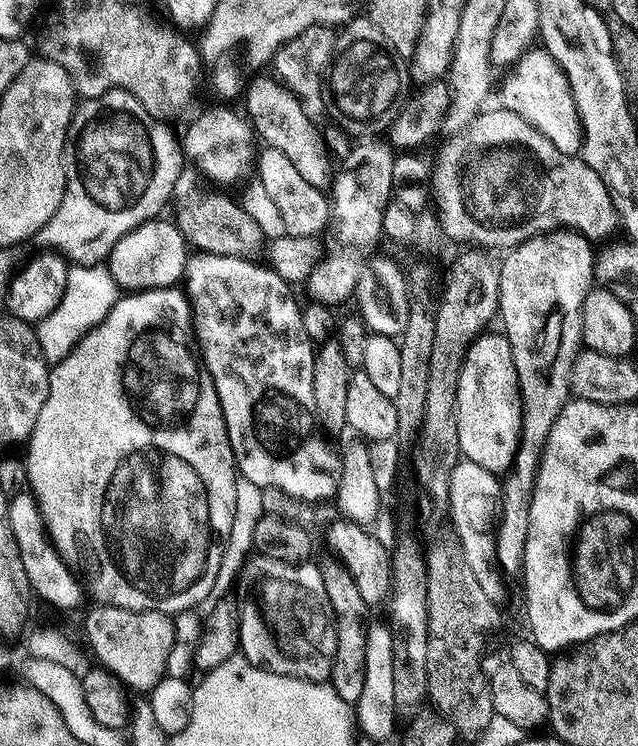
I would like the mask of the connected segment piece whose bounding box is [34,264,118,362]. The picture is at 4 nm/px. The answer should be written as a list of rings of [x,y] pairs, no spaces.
[[[77,264],[69,267],[62,298],[50,314],[38,321],[34,328],[34,340],[38,352],[45,361],[65,360],[76,349],[77,342],[89,330],[97,328],[110,314],[118,299],[118,285],[107,267],[100,264]]]

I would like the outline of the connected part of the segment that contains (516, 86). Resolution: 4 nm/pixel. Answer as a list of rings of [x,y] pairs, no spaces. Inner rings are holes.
[[[543,47],[528,49],[523,58],[507,71],[509,73],[502,84],[500,104],[539,130],[560,152],[577,155],[582,148],[581,124],[576,109],[571,105],[565,79],[560,76],[554,78],[558,71],[557,63]]]

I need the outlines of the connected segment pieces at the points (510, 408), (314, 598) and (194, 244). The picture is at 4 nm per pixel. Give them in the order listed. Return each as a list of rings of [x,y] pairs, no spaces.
[[[485,331],[468,345],[456,391],[459,455],[495,474],[505,473],[520,440],[520,392],[507,336]]]
[[[252,554],[245,559],[234,584],[234,592],[244,596],[235,605],[242,655],[256,667],[279,676],[327,681],[335,656],[336,622],[321,569],[312,562],[287,564]]]
[[[182,188],[175,193],[177,196],[174,223],[193,249],[248,258],[254,254],[251,252],[259,250],[260,243],[265,243],[264,234],[250,212],[245,207],[239,208],[230,197],[223,196],[220,193],[223,191],[199,192],[196,188]]]

